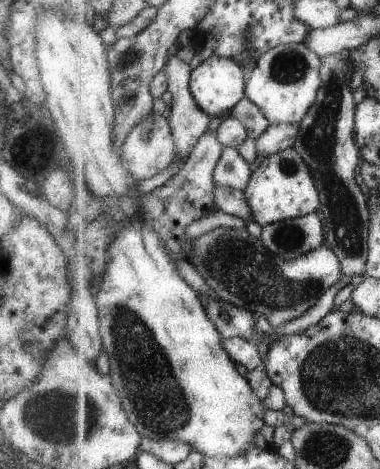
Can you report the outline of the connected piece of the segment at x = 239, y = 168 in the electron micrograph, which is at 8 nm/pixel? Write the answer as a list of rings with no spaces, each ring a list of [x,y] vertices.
[[[226,147],[215,168],[215,182],[245,192],[252,173],[250,163],[242,158],[238,147]]]

